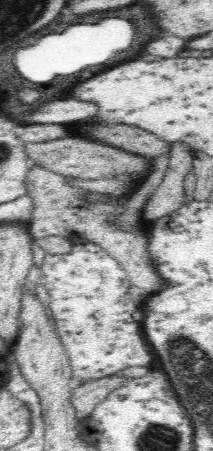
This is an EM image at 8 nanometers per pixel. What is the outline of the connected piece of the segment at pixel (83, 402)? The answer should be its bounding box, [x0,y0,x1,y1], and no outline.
[71,375,125,420]

